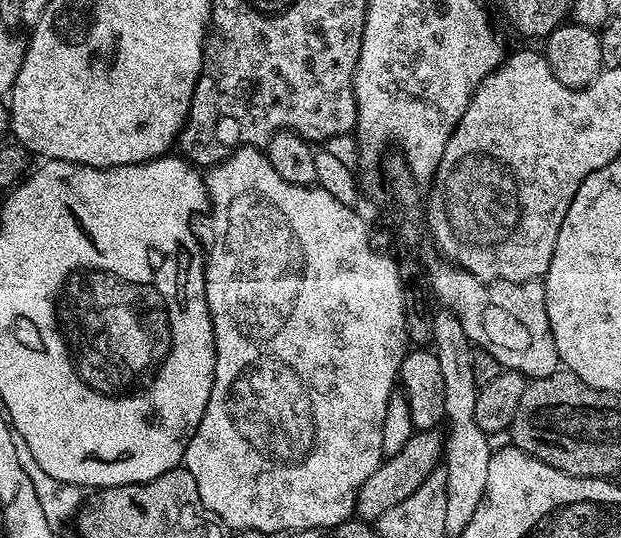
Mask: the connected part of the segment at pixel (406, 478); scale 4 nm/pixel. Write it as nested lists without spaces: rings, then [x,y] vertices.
[[[414,431],[413,437],[393,456],[382,459],[379,470],[363,482],[363,486],[357,492],[356,515],[365,522],[376,522],[380,516],[387,514],[391,506],[399,506],[403,498],[411,498],[419,486],[430,474],[438,468],[443,460],[443,436],[440,431],[428,432]]]

